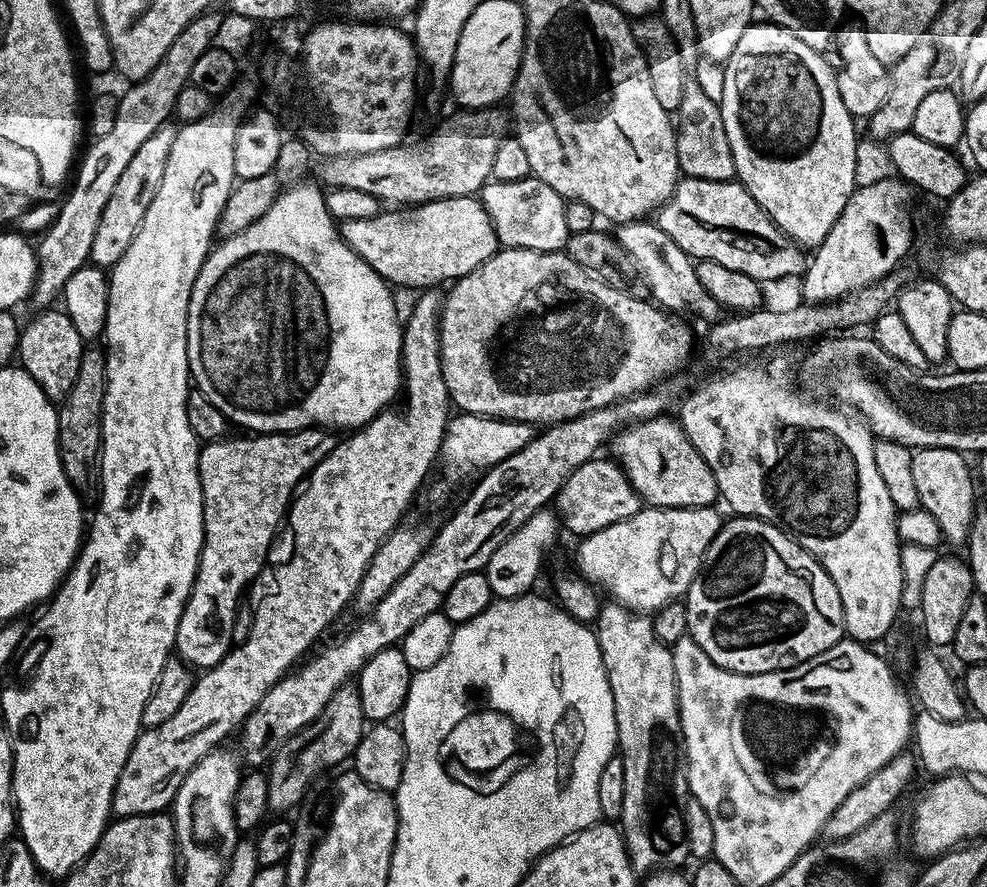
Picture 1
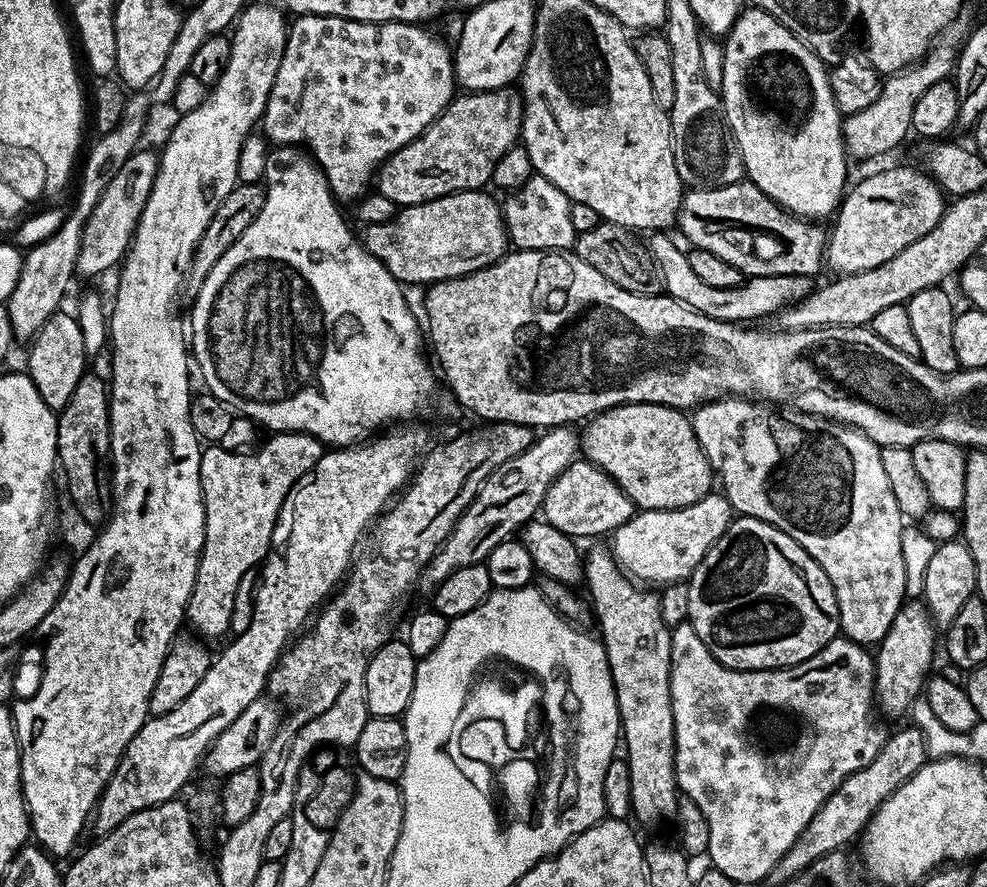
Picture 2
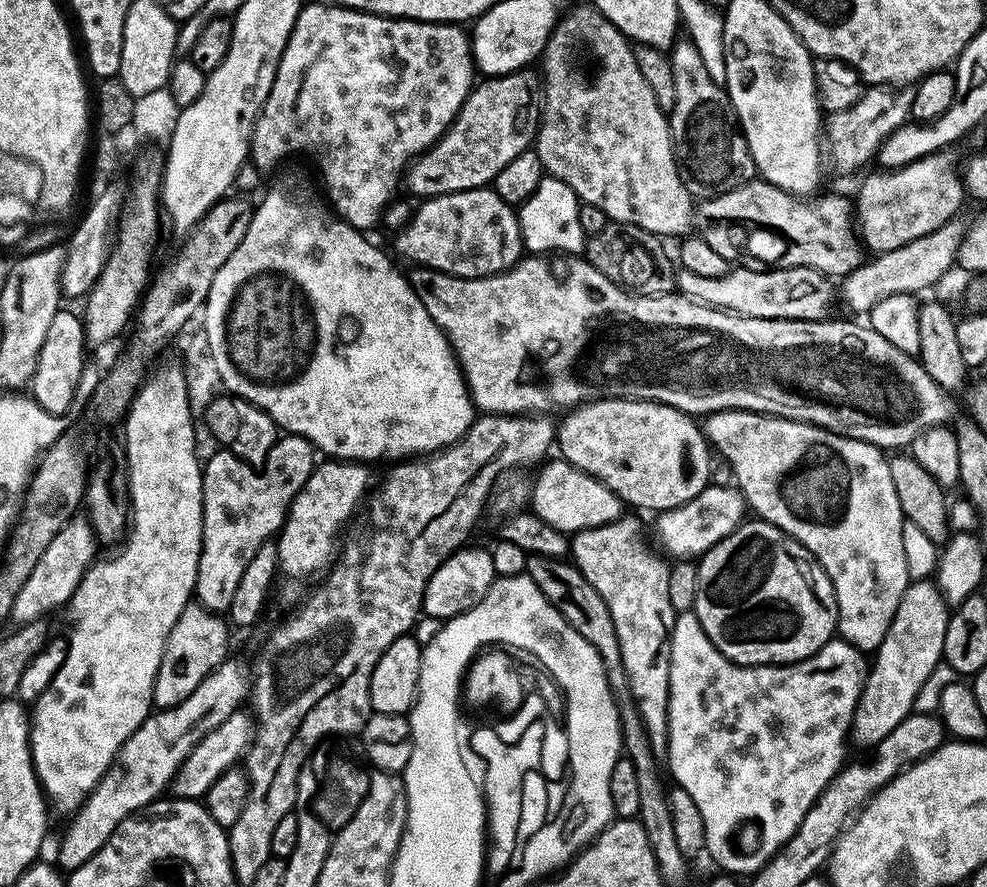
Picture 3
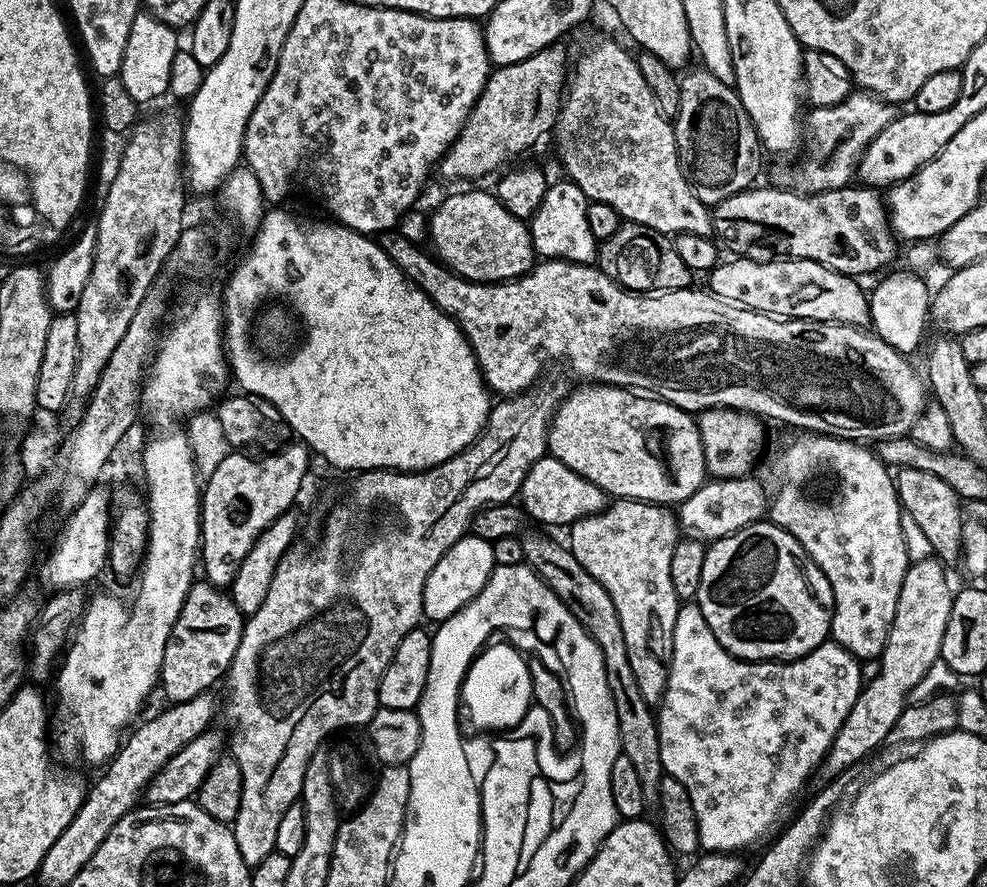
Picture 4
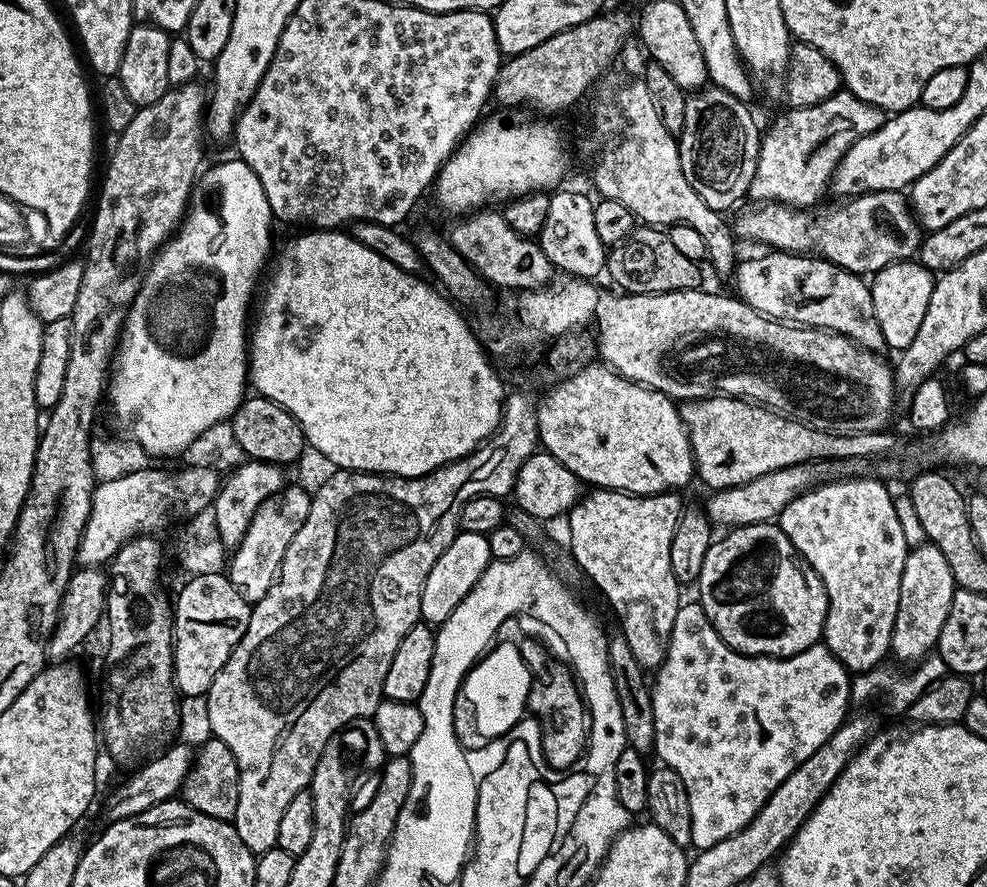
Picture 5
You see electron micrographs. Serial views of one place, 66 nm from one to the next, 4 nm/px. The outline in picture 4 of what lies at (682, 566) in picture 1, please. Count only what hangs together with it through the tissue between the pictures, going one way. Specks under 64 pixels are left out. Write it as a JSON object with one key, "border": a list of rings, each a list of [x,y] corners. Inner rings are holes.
{"border":[[[751,475],[735,476],[733,480],[712,478],[705,482],[678,508],[678,524],[689,537],[711,542],[734,534],[746,526],[765,519],[770,508],[770,496]]]}

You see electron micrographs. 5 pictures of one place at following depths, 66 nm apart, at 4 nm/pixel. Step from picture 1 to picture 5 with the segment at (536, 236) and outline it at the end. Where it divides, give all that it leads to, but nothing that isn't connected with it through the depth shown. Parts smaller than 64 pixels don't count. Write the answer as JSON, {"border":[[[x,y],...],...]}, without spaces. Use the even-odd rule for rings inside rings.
{"border":[[[553,191],[550,195],[550,210],[546,210],[546,222],[542,222],[542,230],[538,243],[542,254],[550,258],[553,269],[562,271],[572,278],[592,280],[603,273],[606,268],[606,246],[602,238],[598,238],[598,230],[594,227],[594,200],[584,192]]]}

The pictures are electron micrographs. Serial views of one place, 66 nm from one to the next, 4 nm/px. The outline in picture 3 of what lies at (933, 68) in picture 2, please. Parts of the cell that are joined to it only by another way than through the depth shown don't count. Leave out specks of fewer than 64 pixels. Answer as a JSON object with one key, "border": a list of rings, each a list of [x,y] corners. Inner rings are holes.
{"border":[[[873,85],[865,89],[854,106],[827,117],[824,126],[826,140],[830,142],[832,162],[838,173],[852,174],[877,157],[882,142],[909,121],[914,92],[910,86],[894,89],[887,85]]]}

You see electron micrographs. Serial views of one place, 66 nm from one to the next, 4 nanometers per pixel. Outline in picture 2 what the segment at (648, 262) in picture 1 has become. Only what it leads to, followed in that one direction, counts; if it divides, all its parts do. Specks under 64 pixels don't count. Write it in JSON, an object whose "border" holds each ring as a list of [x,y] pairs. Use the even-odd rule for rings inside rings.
{"border":[[[656,232],[648,240],[652,257],[661,274],[663,289],[667,295],[707,317],[728,323],[754,322],[756,318],[771,317],[784,308],[799,303],[813,291],[814,284],[809,277],[796,275],[754,276],[738,287],[710,287],[691,269],[687,253],[681,251],[667,236],[667,233]]]}

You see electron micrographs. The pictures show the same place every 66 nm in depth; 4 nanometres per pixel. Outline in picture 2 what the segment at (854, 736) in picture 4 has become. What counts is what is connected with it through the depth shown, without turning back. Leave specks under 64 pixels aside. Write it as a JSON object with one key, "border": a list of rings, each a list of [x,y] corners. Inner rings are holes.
{"border":[[[906,602],[898,610],[890,630],[881,638],[874,656],[878,708],[888,716],[900,716],[925,691],[932,668],[932,655],[938,652],[938,629],[923,603]],[[937,635],[937,636],[936,636]],[[929,671],[929,672],[928,672]]]}

